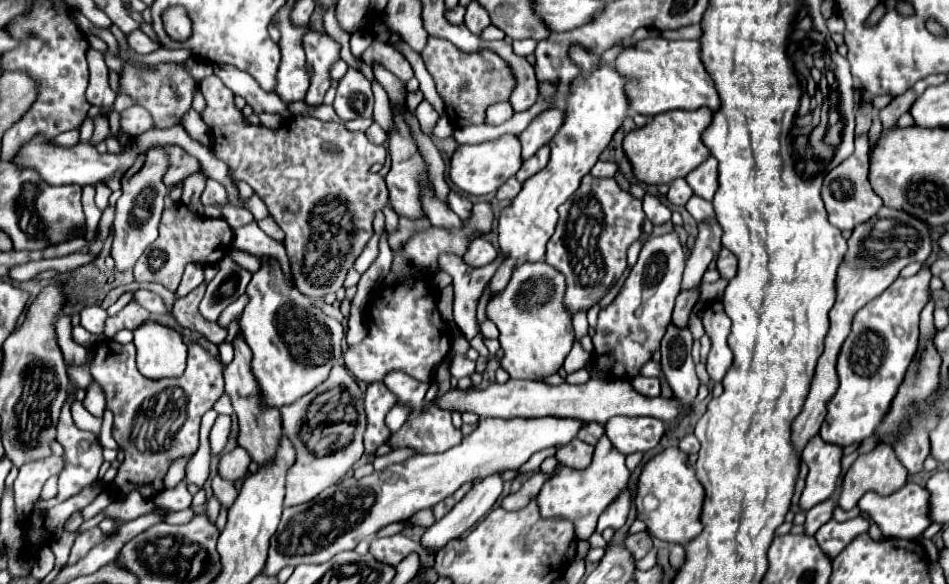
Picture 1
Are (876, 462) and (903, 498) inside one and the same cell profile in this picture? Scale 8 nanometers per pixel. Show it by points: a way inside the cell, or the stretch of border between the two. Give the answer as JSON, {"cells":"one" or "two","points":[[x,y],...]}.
{"cells":"two","points":[[857,506],[858,501],[868,491],[875,491],[880,495],[888,496],[898,491],[898,489],[901,489],[908,482]]}

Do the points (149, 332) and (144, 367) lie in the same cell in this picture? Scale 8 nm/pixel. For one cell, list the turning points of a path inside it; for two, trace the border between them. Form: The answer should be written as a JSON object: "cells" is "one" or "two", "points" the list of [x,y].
{"cells":"one","points":[[142,366]]}

